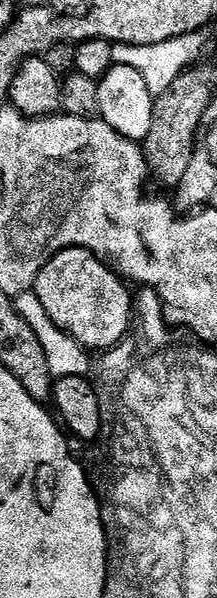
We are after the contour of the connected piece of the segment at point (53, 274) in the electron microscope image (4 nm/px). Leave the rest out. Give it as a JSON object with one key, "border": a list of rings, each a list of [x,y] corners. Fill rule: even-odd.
{"border":[[[84,248],[61,250],[37,274],[34,289],[45,314],[65,334],[69,334],[85,350],[92,345],[110,344],[127,321],[127,296],[132,289],[114,267]]]}

